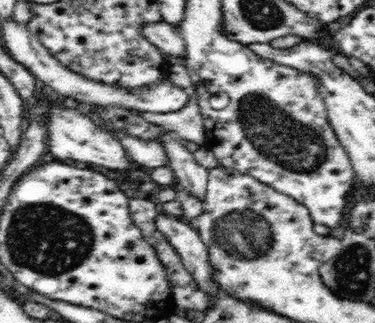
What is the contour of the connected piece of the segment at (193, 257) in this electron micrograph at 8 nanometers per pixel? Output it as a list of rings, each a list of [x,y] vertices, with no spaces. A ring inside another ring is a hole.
[[[160,210],[155,222],[169,244],[179,253],[185,268],[193,275],[197,285],[205,293],[217,298],[219,290],[212,279],[212,266],[208,263],[208,250],[197,231],[188,221],[164,214]]]

